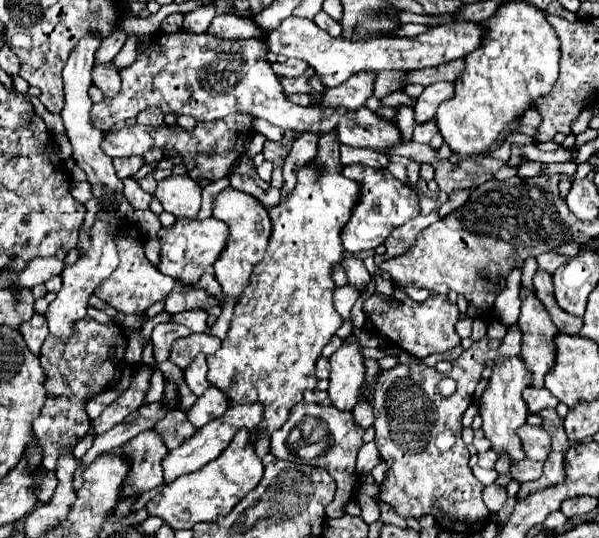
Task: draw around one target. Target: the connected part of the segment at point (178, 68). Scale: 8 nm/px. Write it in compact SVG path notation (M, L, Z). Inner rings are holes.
M157 31L147 41L145 51L137 53L137 59L133 61L133 65L121 69L121 91L113 99L103 99L91 107L91 121L97 129L109 131L115 123L127 121L129 117L137 117L149 105L149 107L159 107L163 115L167 113L173 113L175 117L191 115L195 117L195 121L217 121L217 119L223 119L225 115L239 111L251 117L265 119L271 125L277 125L285 131L291 129L301 133L307 131L315 135L325 135L335 129L339 143L345 143L351 147L367 147L375 151L383 151L401 141L401 133L393 121L379 119L373 111L365 107L361 107L361 111L345 111L345 107L337 107L337 109L329 109L321 105L301 107L291 103L283 93L279 77L271 69L267 53L269 53L269 47L265 47L265 39L245 39L245 43L225 43L225 39L213 39L213 35L209 33Z

